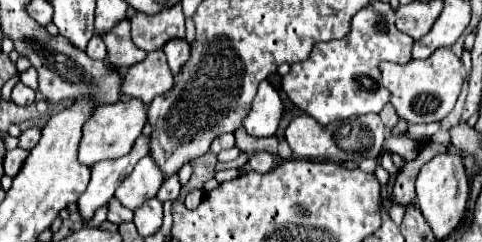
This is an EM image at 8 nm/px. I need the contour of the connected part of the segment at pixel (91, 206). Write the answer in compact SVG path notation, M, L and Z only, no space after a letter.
M141 134L137 138L137 142L133 144L133 150L129 154L125 154L123 158L113 158L113 160L97 162L91 168L91 182L89 182L85 194L77 202L83 220L91 218L93 212L99 206L107 204L107 200L115 194L117 186L123 182L123 178L129 176L131 170L135 168L135 164L143 156L147 156L149 152L151 152L151 138Z

